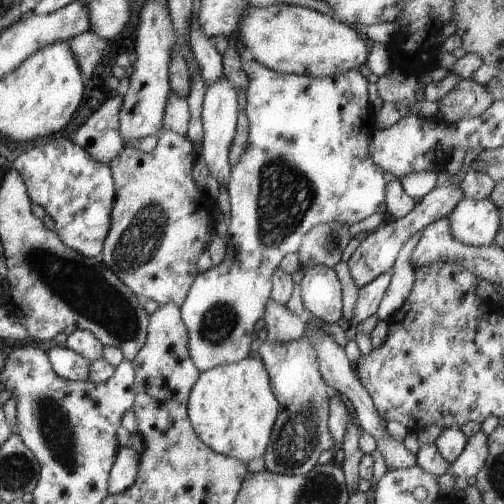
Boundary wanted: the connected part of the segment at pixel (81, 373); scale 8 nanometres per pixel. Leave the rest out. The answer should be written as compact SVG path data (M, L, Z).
M58 345L50 348L48 355L53 369L62 378L73 381L89 380L92 363L86 357Z

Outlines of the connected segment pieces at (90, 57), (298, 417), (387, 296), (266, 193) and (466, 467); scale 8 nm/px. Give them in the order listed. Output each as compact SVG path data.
M88 30L68 40L68 44L72 47L73 54L78 58L82 74L90 78L94 68L100 64L102 51L108 42Z
M305 334L298 340L273 344L268 340L254 339L254 354L260 354L266 366L272 392L279 402L279 411L273 426L272 443L264 453L265 469L281 475L305 475L317 465L317 459L324 450L334 449L335 442L329 430L329 400L331 390L321 374L316 347Z
M422 231L415 232L400 249L398 258L390 270L392 280L375 312L378 314L379 320L390 322L393 319L393 314L400 310L400 307L406 302L415 281L415 270L411 265L411 254L422 235Z
M256 61L242 62L243 71L249 76L248 88L246 88L247 103L244 112L249 118L249 144L246 145L245 152L241 154L239 161L233 165L230 182L227 186L229 200L231 204L230 224L227 226L227 238L225 244L227 253L220 265L212 266L206 272L199 274L193 282L185 301L179 306L181 317L188 329L188 348L190 358L194 361L196 368L207 371L218 365L240 362L248 356L250 344L252 344L252 332L256 322L265 314L266 302L270 298L272 290L273 274L280 268L281 262L290 253L297 253L301 245L304 244L304 236L313 226L334 221L346 224L351 227L361 220L376 213L387 213L384 208L384 177L380 172L380 167L373 161L370 152L370 140L373 136L374 128L374 108L368 100L366 92L366 78L359 70L349 70L342 74L328 75L324 78L314 78L310 75L287 75L280 74L262 66Z
M481 430L471 437L468 437L466 448L462 454L451 464L449 473L457 478L470 478L476 476L483 467L488 456L488 437Z

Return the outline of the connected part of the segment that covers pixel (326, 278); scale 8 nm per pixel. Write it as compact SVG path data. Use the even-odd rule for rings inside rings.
M316 265L301 280L301 299L306 315L326 323L344 323L342 316L342 284L333 268Z

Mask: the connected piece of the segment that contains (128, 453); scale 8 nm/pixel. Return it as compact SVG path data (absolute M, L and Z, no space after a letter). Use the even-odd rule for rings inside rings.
M122 447L116 456L115 465L109 477L109 494L124 492L136 480L139 454L131 447Z

